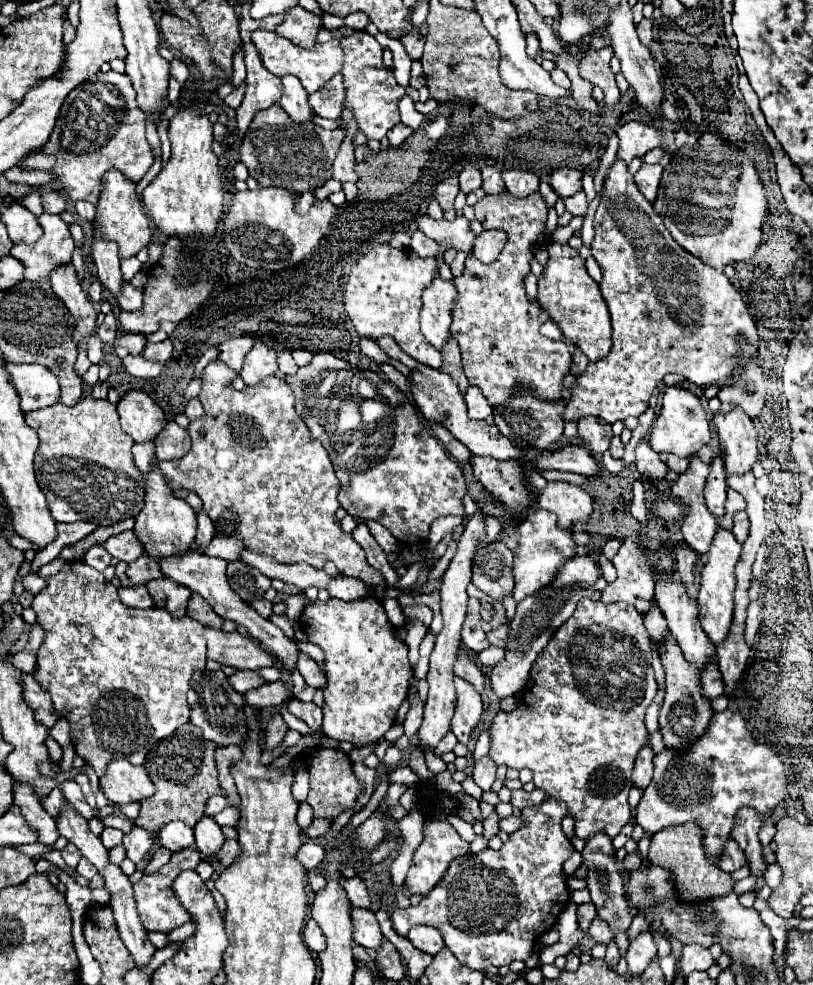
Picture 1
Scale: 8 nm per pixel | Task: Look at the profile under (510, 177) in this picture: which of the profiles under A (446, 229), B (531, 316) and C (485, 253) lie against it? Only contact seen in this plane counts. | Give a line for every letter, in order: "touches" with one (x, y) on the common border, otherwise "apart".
A: apart
B: touches (520, 197)
C: apart

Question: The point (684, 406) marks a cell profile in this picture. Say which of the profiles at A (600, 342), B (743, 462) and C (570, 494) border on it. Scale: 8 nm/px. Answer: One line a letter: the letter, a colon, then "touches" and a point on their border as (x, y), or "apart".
A: apart
B: touches (712, 425)
C: apart

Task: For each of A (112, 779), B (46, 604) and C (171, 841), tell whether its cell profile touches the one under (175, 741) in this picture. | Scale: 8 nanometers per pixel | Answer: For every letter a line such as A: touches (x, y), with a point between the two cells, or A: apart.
A: touches (150, 781)
B: touches (163, 738)
C: touches (177, 820)

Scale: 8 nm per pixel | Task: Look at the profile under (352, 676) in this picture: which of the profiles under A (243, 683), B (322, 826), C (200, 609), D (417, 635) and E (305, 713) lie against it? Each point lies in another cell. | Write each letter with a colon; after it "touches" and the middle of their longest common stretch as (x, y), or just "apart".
A: apart
B: apart
C: apart
D: touches (407, 655)
E: touches (322, 719)

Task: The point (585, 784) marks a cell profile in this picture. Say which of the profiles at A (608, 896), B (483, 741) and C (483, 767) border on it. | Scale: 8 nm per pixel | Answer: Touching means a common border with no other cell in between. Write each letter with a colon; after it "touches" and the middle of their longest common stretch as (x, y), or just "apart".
A: touches (600, 831)
B: touches (490, 741)
C: touches (492, 759)

